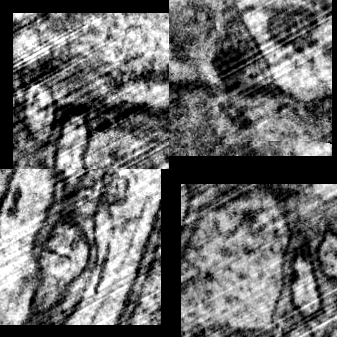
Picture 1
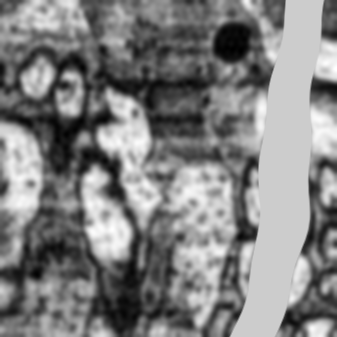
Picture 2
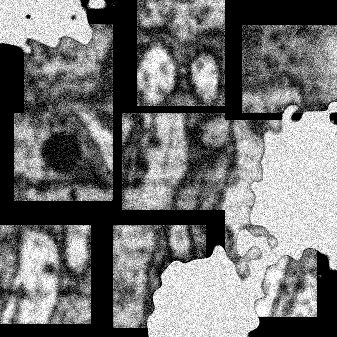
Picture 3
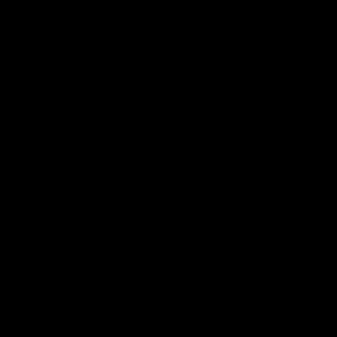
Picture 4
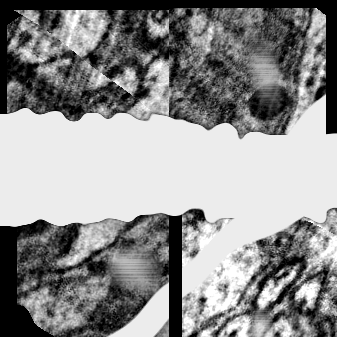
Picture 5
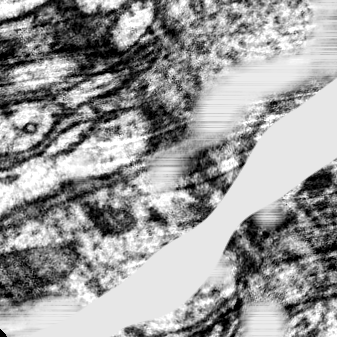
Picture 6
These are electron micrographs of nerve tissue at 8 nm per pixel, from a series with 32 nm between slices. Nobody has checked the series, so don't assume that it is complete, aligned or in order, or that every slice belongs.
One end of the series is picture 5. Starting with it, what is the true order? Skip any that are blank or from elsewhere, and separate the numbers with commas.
5, 2, 3, 1, 6

